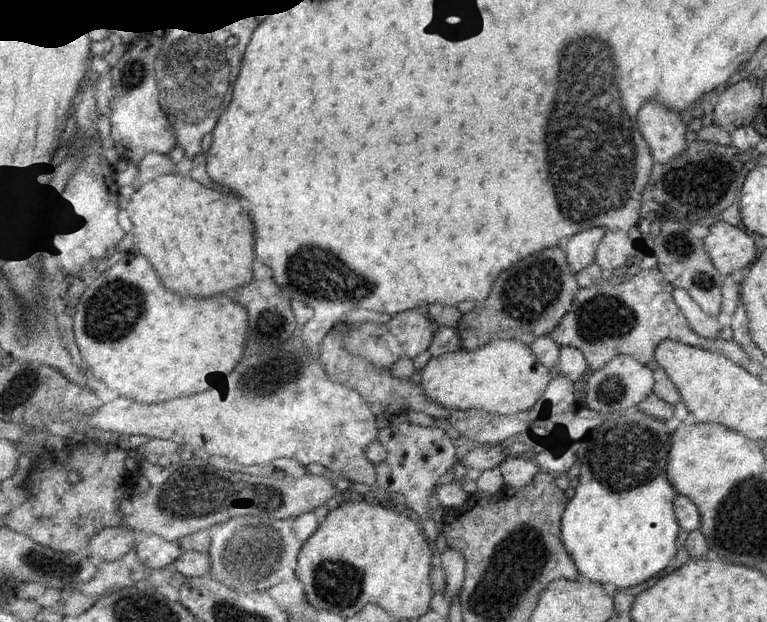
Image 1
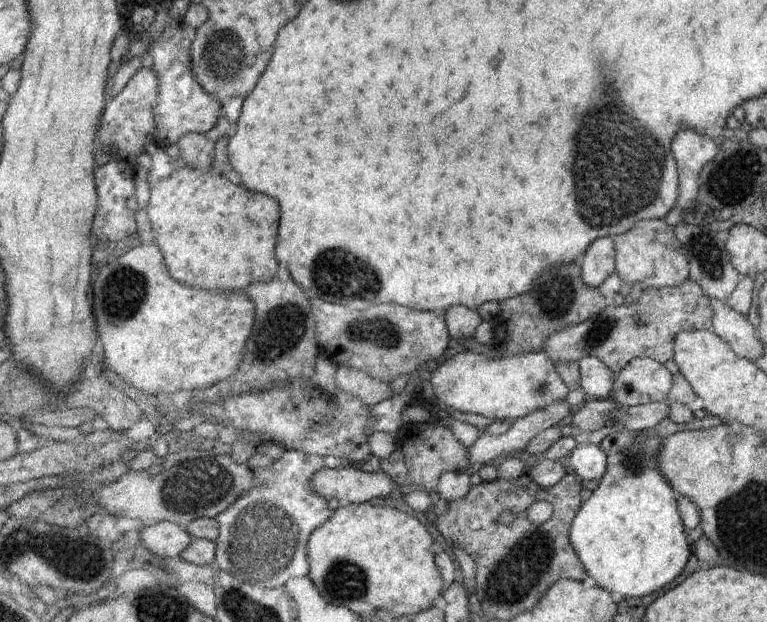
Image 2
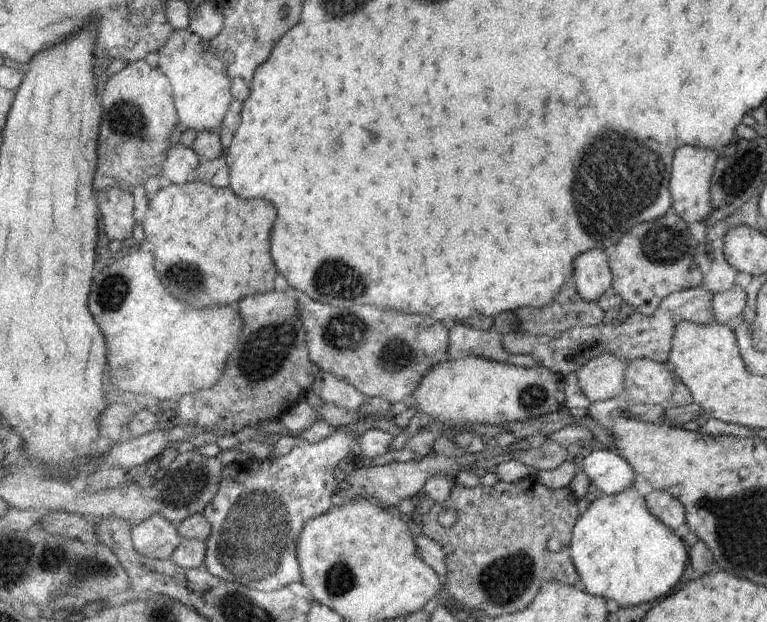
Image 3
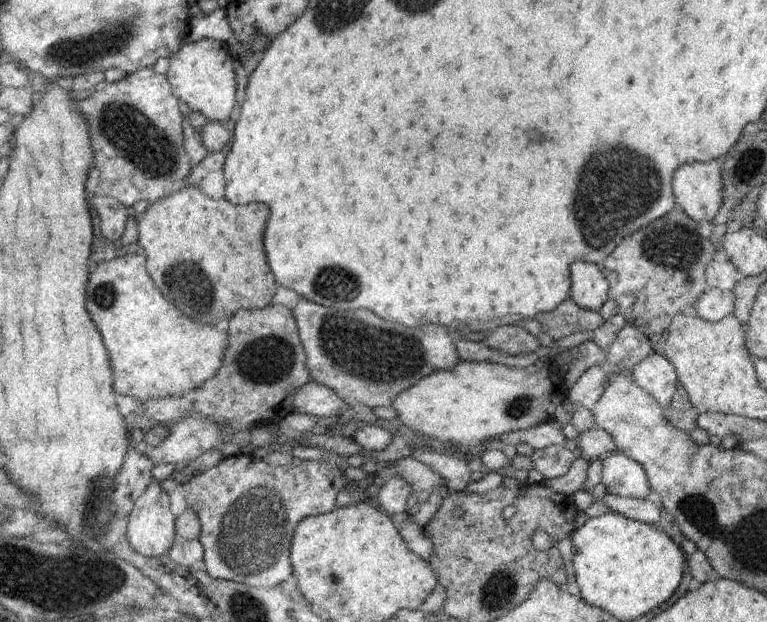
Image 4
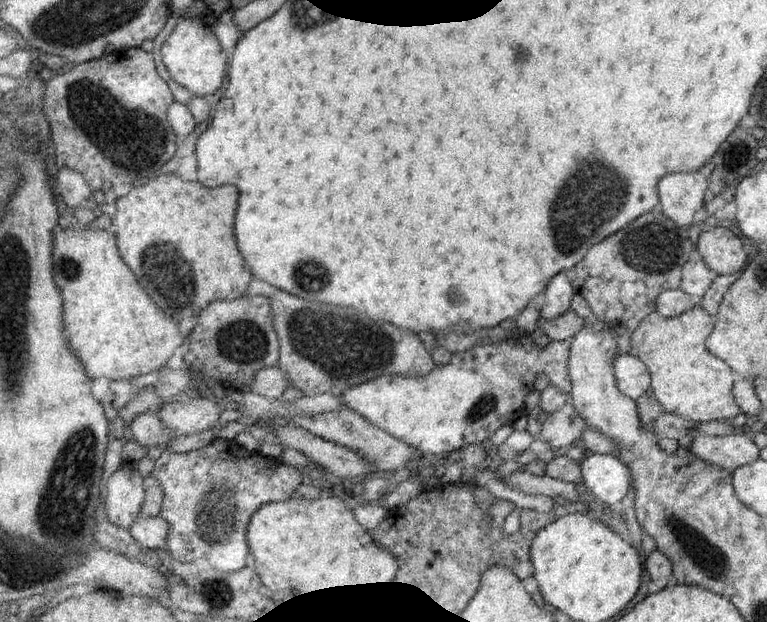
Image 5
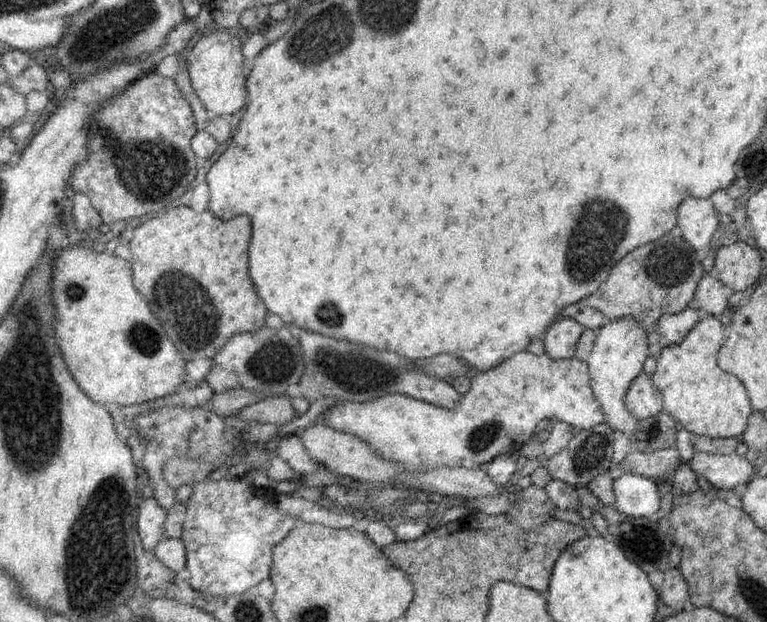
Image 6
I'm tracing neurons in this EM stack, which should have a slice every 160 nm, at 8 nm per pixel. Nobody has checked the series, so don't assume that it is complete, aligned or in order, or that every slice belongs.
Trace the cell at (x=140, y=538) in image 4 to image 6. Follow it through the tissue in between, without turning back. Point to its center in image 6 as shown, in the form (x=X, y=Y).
(x=153, y=518)

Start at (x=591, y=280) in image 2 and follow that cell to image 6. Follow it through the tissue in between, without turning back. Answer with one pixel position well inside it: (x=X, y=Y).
(x=560, y=342)

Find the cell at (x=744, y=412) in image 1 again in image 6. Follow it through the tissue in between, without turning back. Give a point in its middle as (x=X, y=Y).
(x=706, y=402)

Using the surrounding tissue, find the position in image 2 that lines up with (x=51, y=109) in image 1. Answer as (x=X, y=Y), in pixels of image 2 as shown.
(x=78, y=93)

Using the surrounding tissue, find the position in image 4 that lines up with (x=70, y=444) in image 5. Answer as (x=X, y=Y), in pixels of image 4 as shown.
(x=103, y=467)

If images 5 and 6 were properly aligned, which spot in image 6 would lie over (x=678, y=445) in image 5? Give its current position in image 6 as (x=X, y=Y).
(x=697, y=462)

